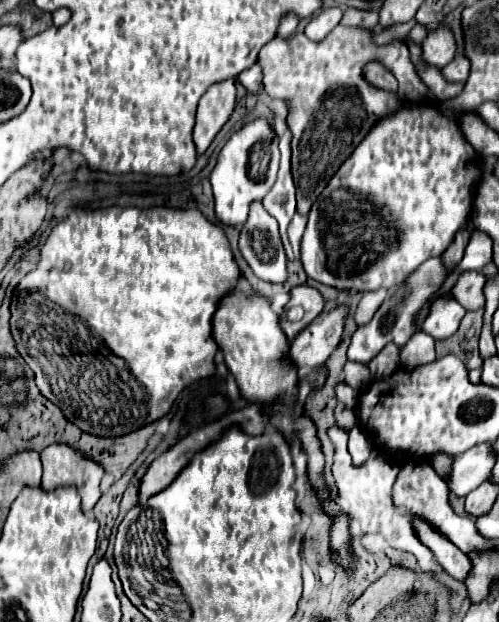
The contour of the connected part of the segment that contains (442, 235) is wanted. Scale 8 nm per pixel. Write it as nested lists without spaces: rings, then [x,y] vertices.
[[[405,103],[399,113],[379,121],[365,135],[309,211],[307,229],[301,239],[301,263],[307,277],[339,291],[391,289],[423,261],[443,255],[457,229],[467,223],[481,179],[475,149],[463,137],[457,123],[453,119],[445,123],[445,119],[433,105]]]

